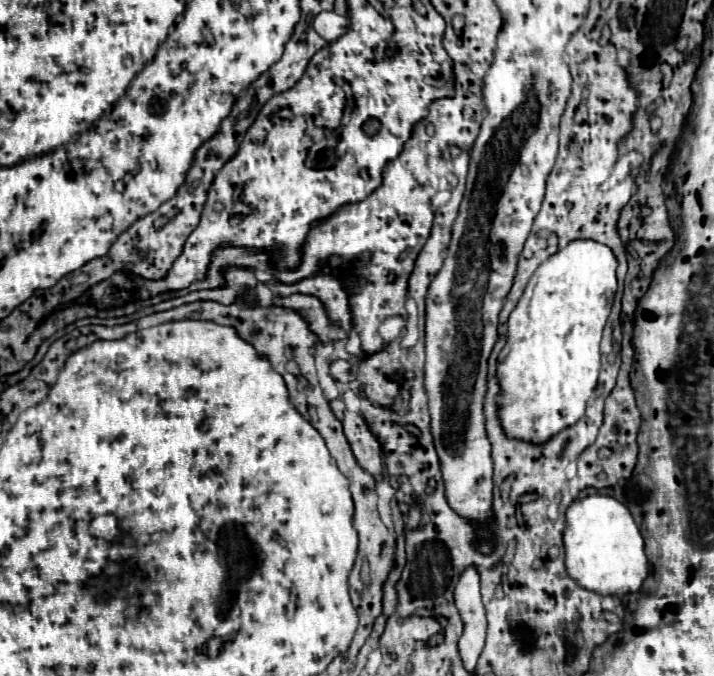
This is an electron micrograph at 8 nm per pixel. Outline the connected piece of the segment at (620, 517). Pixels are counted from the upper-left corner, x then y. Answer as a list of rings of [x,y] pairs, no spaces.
[[[589,495],[573,501],[567,509],[563,533],[565,567],[571,579],[583,589],[599,595],[627,595],[639,591],[649,575],[649,561],[643,551],[643,537],[628,507],[607,495]]]

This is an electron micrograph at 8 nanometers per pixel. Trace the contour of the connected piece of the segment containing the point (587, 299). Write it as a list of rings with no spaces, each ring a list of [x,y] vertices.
[[[581,239],[571,241],[565,249],[543,261],[529,279],[525,293],[509,315],[507,343],[497,361],[497,379],[501,385],[501,395],[497,397],[499,419],[509,437],[543,443],[583,417],[587,399],[597,387],[601,369],[599,341],[617,291],[617,265],[617,257],[613,257],[607,245]]]

